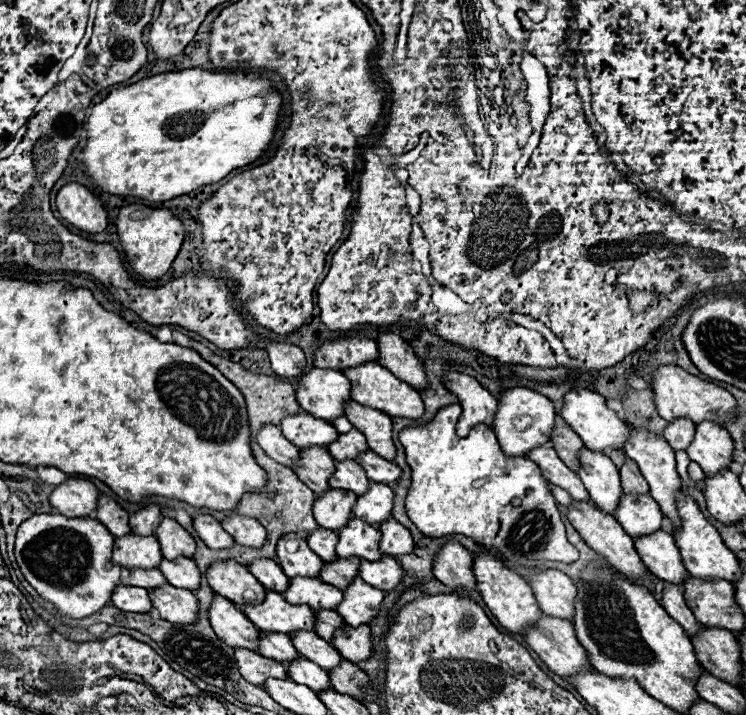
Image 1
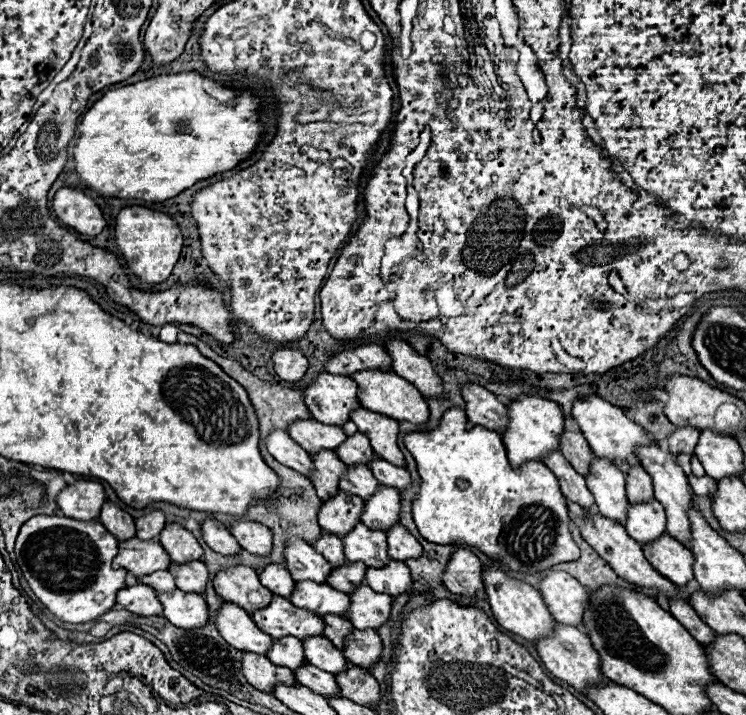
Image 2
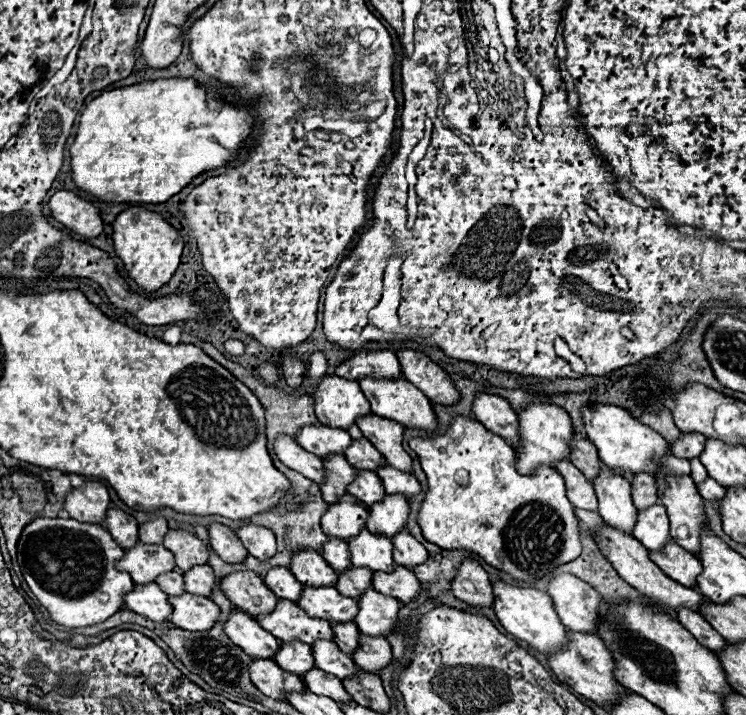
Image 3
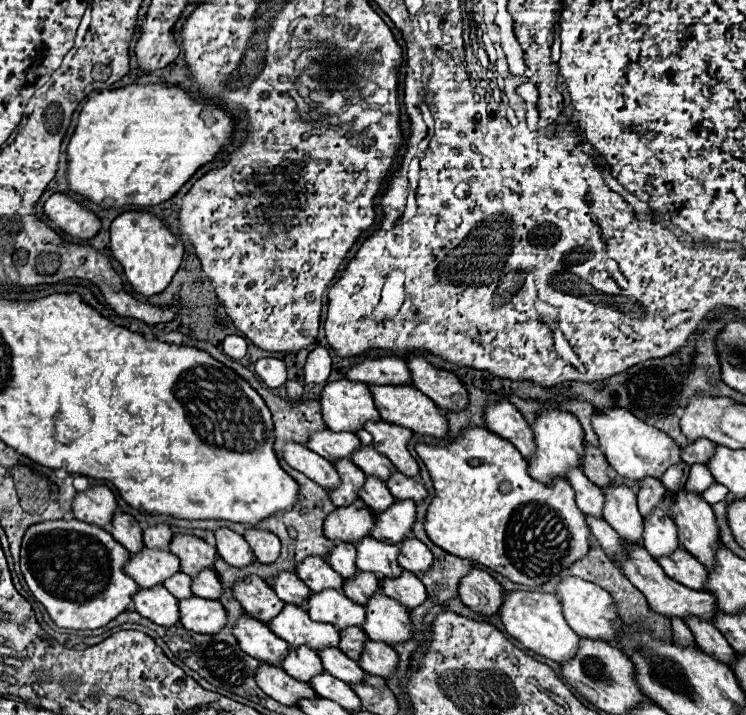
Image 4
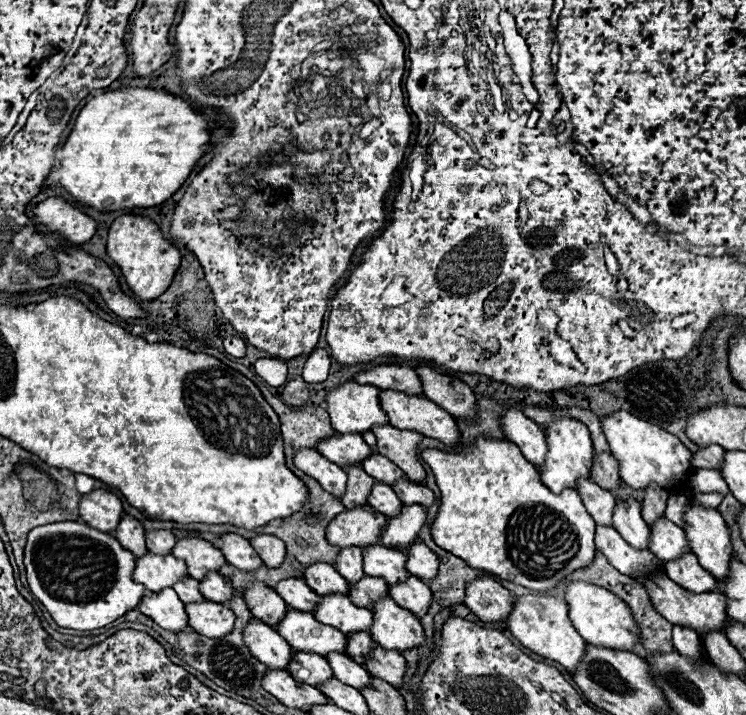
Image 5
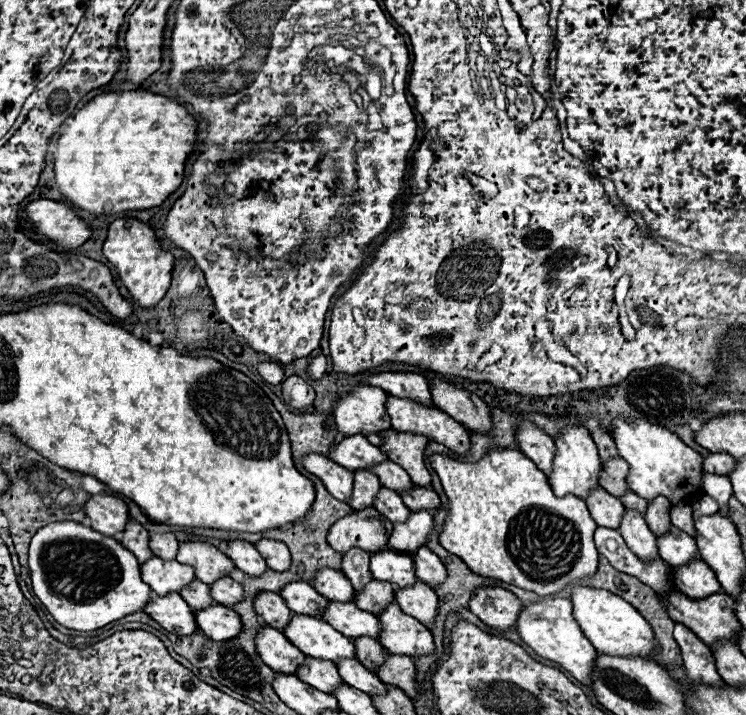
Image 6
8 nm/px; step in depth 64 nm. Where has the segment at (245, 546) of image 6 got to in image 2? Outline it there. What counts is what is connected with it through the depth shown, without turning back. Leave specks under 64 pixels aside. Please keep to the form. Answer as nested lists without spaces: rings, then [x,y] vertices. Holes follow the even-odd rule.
[[[206,518],[202,524],[202,538],[206,540],[206,544],[214,550],[214,552],[220,552],[220,554],[236,554],[240,550],[238,542],[234,540],[234,536],[230,536],[230,532],[226,532],[226,526],[218,520],[212,520],[212,518]]]

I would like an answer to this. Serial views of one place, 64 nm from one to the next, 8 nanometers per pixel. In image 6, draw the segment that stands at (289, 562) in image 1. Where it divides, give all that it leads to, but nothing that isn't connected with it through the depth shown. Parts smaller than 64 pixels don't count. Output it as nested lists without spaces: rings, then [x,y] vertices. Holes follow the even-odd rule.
[[[320,568],[312,582],[310,582],[318,594],[322,594],[328,600],[338,600],[338,602],[350,602],[354,598],[354,588],[350,580],[332,568]]]

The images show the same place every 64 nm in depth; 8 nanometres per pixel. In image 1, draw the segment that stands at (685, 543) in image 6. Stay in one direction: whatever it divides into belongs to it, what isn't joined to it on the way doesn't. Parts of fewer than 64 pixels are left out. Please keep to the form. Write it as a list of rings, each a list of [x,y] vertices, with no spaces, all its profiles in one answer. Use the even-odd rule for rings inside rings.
[[[622,494],[614,518],[632,536],[646,536],[662,528],[662,510],[650,496]]]

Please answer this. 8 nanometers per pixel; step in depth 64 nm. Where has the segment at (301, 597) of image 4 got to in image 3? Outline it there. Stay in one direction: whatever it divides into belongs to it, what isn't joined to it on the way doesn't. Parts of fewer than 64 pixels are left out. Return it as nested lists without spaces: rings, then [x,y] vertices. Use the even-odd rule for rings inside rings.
[[[270,568],[268,574],[264,576],[264,584],[278,598],[292,600],[292,602],[296,602],[300,592],[302,592],[302,584],[294,578],[294,574],[288,568]]]

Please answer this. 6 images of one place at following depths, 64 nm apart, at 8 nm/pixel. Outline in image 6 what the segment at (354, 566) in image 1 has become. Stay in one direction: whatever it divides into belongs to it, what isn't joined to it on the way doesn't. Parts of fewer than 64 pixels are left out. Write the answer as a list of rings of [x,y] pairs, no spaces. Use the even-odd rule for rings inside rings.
[[[374,578],[354,594],[354,604],[370,614],[380,614],[390,602],[394,602],[394,588]]]

